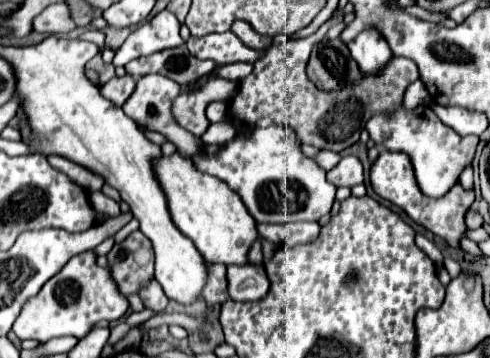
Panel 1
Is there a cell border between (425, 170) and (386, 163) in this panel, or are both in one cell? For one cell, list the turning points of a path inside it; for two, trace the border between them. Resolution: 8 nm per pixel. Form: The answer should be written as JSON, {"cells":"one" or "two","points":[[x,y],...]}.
{"cells":"two","points":[[380,149],[386,148],[387,152],[405,153],[405,156],[408,156],[410,163],[412,163],[418,187],[428,197],[443,197],[459,181]]}

